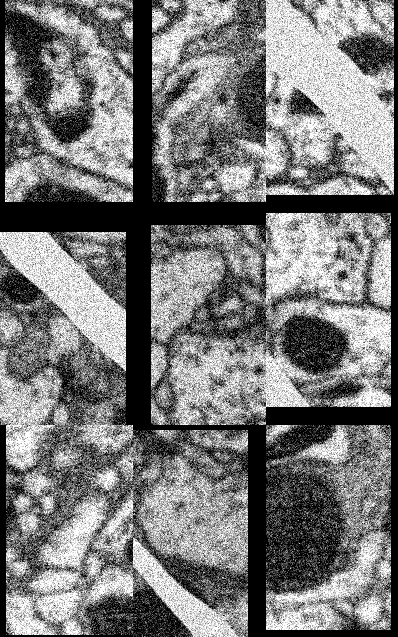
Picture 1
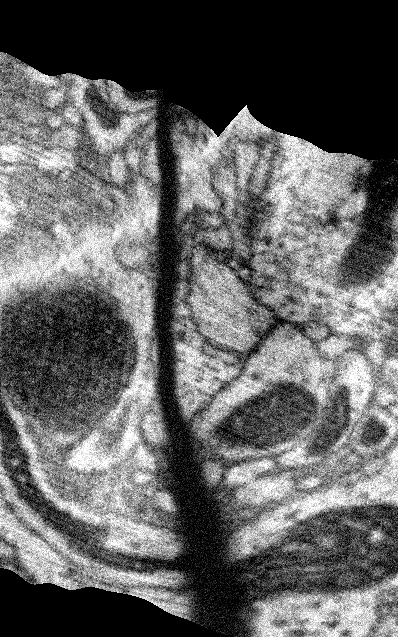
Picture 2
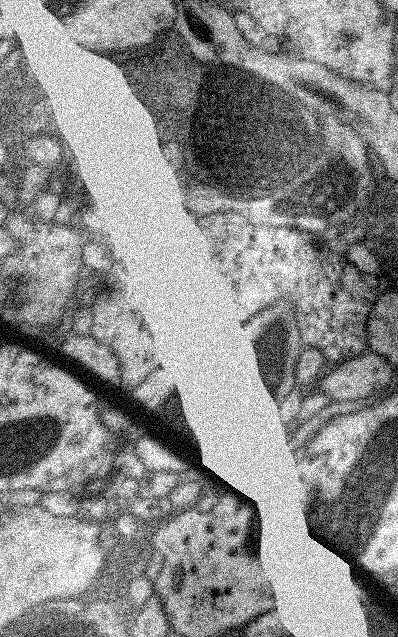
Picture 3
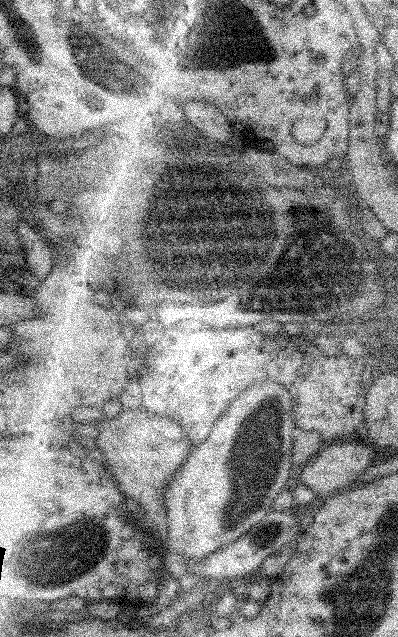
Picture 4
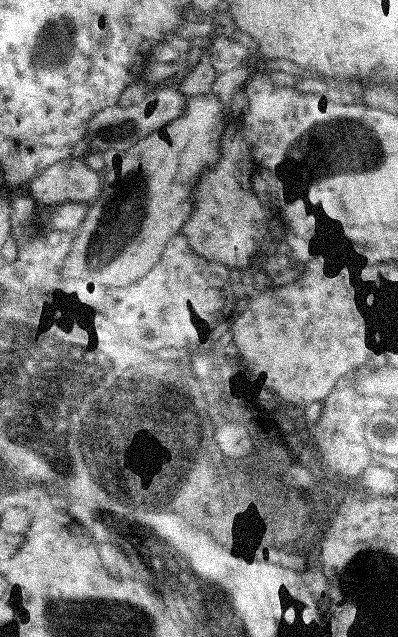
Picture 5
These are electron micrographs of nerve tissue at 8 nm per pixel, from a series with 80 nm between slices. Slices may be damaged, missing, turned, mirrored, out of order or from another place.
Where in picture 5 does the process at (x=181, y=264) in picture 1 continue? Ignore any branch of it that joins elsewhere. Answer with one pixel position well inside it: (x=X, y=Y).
(x=228, y=223)

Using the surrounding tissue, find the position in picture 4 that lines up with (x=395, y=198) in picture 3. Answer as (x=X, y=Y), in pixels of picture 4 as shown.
(x=379, y=280)

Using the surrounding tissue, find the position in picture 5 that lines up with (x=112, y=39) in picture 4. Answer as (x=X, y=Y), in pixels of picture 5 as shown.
(x=198, y=630)

